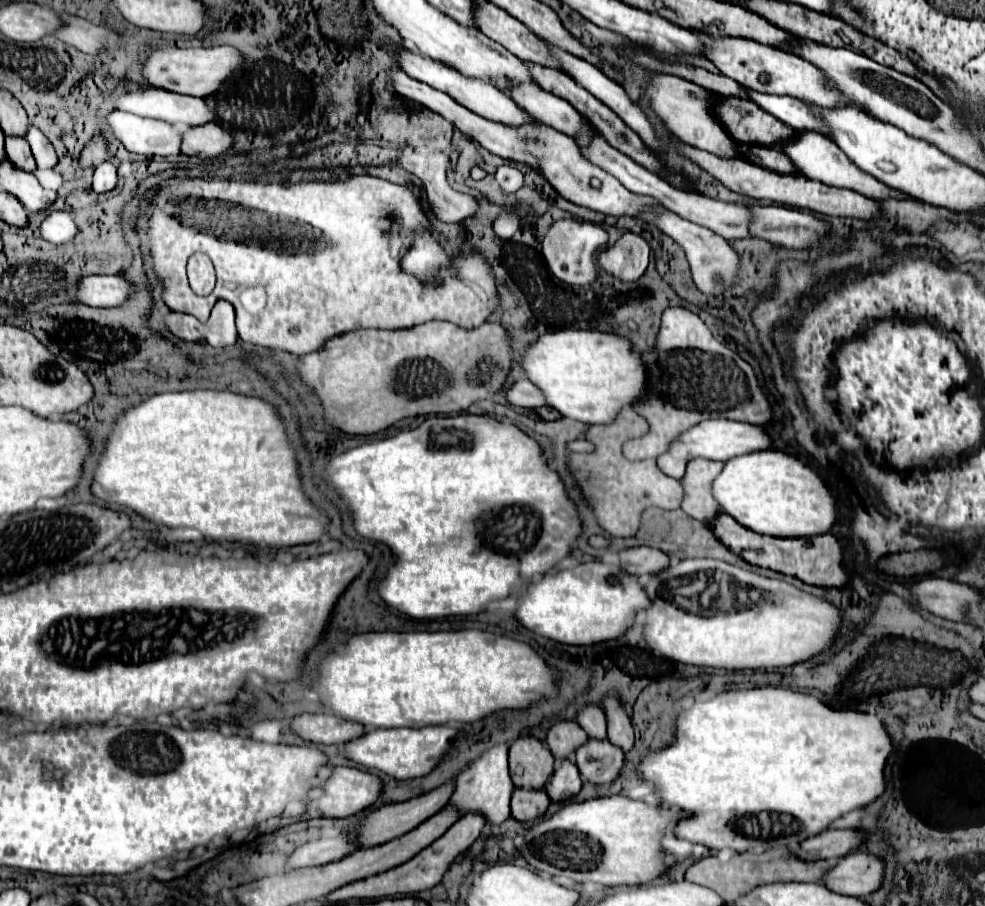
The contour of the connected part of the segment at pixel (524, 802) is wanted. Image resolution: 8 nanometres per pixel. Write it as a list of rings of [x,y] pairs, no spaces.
[[[516,788],[512,796],[512,818],[518,822],[528,822],[544,816],[546,808],[550,804],[550,798],[544,790],[522,790]]]

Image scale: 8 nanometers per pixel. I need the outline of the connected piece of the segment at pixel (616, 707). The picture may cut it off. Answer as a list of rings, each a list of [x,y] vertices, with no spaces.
[[[614,694],[606,696],[604,706],[606,706],[606,718],[608,718],[608,740],[614,746],[622,748],[624,754],[628,754],[634,746],[634,730],[630,726],[630,718],[622,708],[620,698]]]

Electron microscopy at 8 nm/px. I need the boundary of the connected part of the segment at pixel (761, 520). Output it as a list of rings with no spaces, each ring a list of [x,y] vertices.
[[[762,450],[728,460],[712,490],[726,514],[742,522],[742,526],[778,538],[826,534],[838,514],[834,494],[822,478],[796,456],[778,450]]]

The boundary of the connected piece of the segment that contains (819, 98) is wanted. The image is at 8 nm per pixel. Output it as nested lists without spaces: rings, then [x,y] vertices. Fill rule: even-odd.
[[[700,34],[700,38],[706,42],[706,58],[710,62],[714,62],[714,66],[728,78],[732,80],[738,80],[742,86],[750,88],[750,90],[756,90],[756,92],[764,92],[764,94],[778,94],[778,96],[792,96],[792,98],[798,98],[798,100],[804,100],[804,102],[810,102],[810,104],[816,104],[820,108],[844,108],[844,106],[854,106],[862,112],[868,112],[864,110],[860,104],[852,102],[846,94],[842,94],[838,88],[834,88],[828,80],[826,80],[826,74],[822,70],[818,70],[814,64],[806,62],[804,58],[800,56],[794,56],[790,52],[784,52],[784,50],[778,50],[778,48],[770,48],[770,46],[762,46],[758,42],[752,42],[752,40],[744,40],[744,38],[710,38],[710,36],[704,36]],[[760,72],[766,72],[770,76],[770,82],[768,84],[762,84],[758,80]]]

